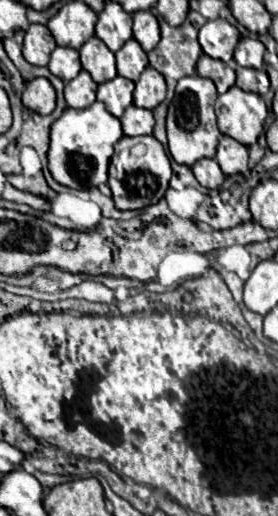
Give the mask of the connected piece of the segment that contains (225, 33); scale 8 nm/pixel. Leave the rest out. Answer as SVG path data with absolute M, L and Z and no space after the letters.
M209 20L201 30L199 30L199 44L203 52L211 58L231 62L233 50L239 42L239 30L231 26L227 20Z

